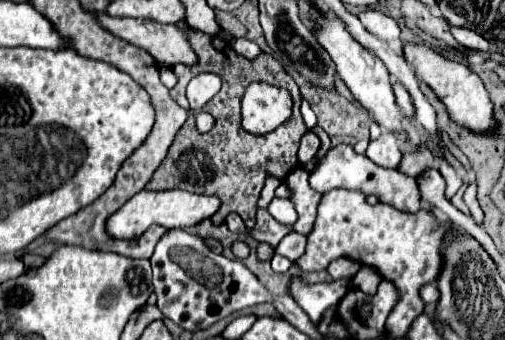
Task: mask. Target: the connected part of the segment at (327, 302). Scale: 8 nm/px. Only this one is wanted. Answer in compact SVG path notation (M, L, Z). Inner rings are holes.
M295 279L289 287L289 293L303 307L303 311L311 317L311 321L317 323L327 307L337 305L343 299L343 295L347 293L347 281L305 285L299 279Z

